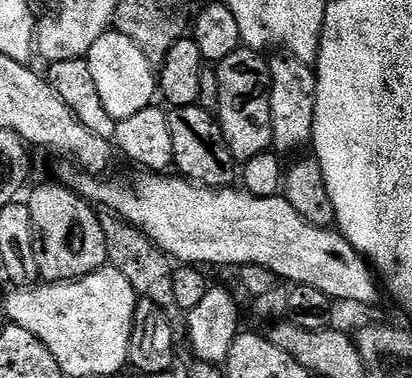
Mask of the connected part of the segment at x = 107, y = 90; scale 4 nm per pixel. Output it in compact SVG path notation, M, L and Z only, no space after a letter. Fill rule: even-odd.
M117 29L104 32L85 58L88 69L92 69L92 78L96 80L100 101L104 101L104 109L108 109L114 119L132 117L132 113L138 113L140 109L155 102L160 91L160 79L156 74L155 64L150 63L148 57L144 57L140 49L136 49L132 40L121 35Z

